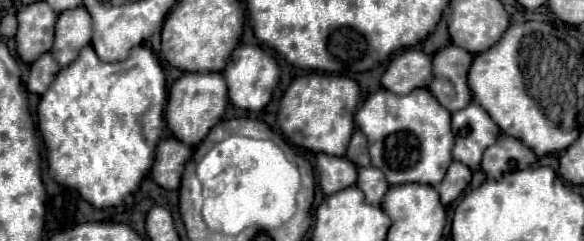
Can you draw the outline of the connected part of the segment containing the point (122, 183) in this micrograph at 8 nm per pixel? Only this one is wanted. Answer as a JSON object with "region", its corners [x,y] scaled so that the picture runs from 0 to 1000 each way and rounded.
{"region":[[[156,187],[142,195],[135,237],[101,295],[63,444],[67,544],[84,635],[84,726],[101,768],[132,784],[146,834],[170,867],[207,851],[221,801],[238,784],[262,676],[262,627],[279,552],[279,436],[283,311],[259,203],[238,187],[214,253],[180,261],[166,237]]]}

